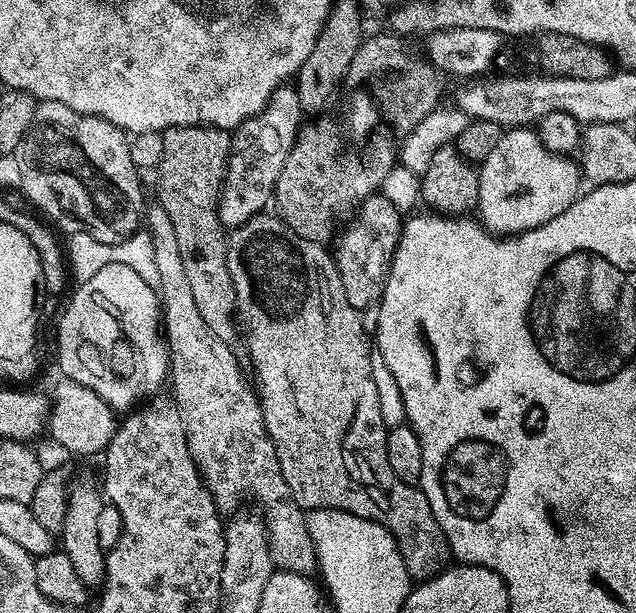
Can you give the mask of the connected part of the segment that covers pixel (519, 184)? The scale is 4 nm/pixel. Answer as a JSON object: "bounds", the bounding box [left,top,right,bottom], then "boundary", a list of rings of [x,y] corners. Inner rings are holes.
{"bounds":[476,127,580,237],"boundary":[[[533,127],[503,131],[492,154],[478,168],[480,194],[476,212],[482,227],[499,237],[513,236],[564,214],[580,195],[580,168],[572,161],[570,156],[548,150]]]}

